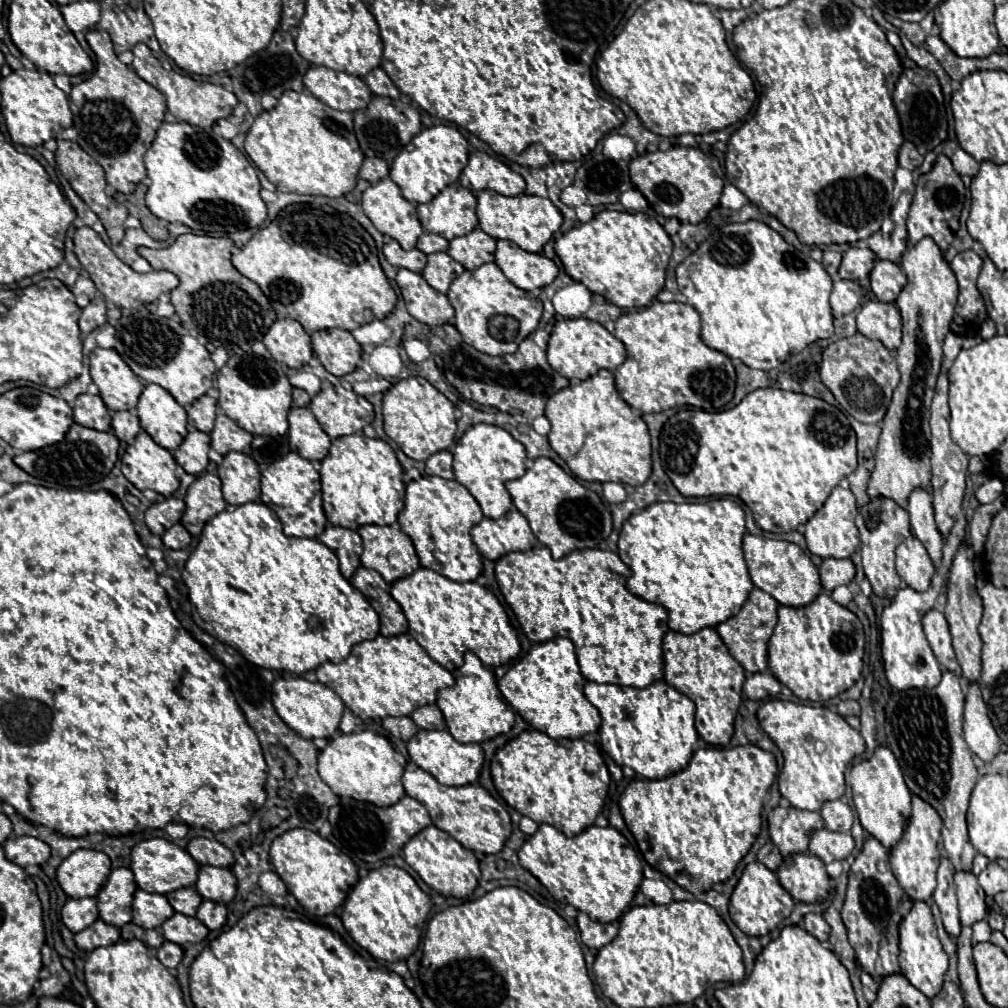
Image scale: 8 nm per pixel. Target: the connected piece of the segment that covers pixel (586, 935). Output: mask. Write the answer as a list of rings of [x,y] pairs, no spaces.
[[[578,913],[578,929],[584,945],[588,945],[590,949],[602,949],[618,933],[616,925],[592,921],[586,913]]]

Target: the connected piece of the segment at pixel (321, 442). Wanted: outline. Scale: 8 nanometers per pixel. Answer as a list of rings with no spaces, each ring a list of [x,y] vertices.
[[[292,407],[288,413],[290,449],[310,461],[322,461],[330,449],[330,437],[316,421],[310,407]]]

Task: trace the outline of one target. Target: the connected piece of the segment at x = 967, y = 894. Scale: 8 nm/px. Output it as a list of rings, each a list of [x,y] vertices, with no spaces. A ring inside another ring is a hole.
[[[954,873],[954,883],[958,893],[961,926],[972,927],[976,921],[982,921],[986,917],[984,891],[980,889],[974,873]]]

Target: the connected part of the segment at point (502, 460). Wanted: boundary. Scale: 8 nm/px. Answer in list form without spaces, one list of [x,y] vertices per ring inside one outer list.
[[[478,423],[472,425],[454,449],[454,477],[462,483],[472,497],[480,503],[484,517],[500,519],[512,507],[512,497],[506,489],[506,483],[520,479],[526,473],[526,449],[516,441],[508,431],[496,425]]]

